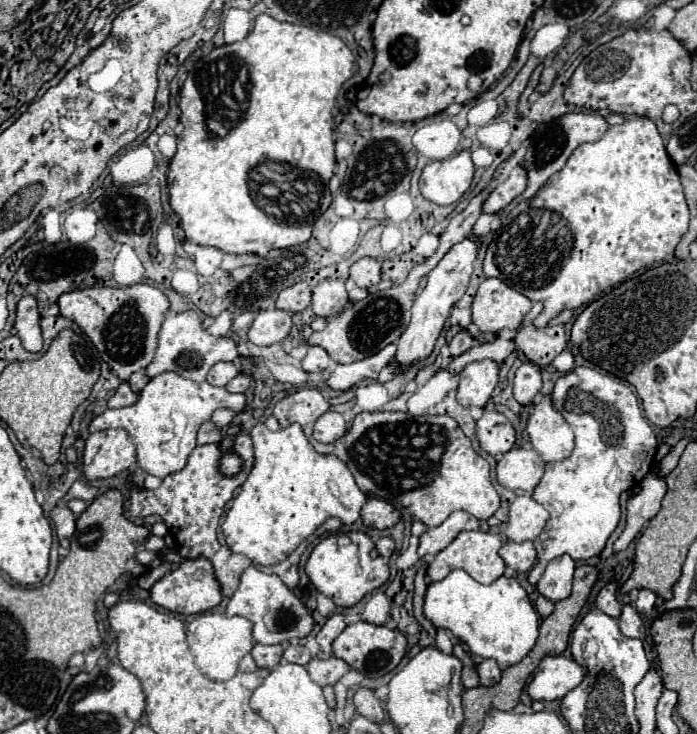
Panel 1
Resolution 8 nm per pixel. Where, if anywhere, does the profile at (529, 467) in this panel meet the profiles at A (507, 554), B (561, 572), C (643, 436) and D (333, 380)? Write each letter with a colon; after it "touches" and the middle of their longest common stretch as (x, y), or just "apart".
A: apart
B: apart
C: touches (540, 479)
D: apart

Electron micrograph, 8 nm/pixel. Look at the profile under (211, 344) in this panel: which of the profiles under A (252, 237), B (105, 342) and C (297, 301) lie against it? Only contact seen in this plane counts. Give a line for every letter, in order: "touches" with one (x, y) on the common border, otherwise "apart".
A: apart
B: touches (157, 344)
C: apart

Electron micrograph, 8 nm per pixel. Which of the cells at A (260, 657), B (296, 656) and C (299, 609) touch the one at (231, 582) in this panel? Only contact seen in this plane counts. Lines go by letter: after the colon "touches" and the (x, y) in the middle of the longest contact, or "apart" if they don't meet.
A: apart
B: apart
C: touches (239, 579)

